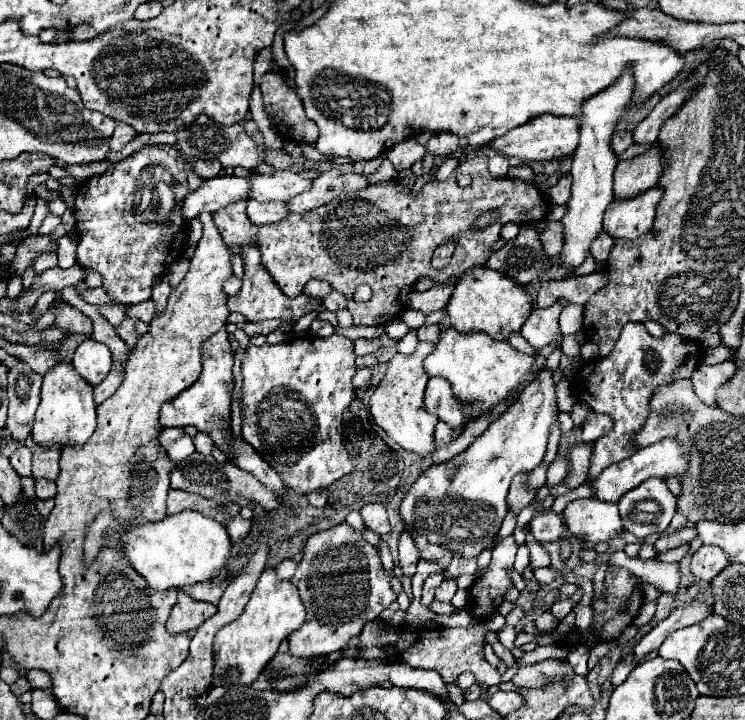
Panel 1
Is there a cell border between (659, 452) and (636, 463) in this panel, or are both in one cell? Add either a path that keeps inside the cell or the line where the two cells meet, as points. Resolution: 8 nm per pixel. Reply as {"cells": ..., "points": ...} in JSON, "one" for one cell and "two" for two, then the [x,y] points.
{"cells":"one","points":[[647,457]]}

